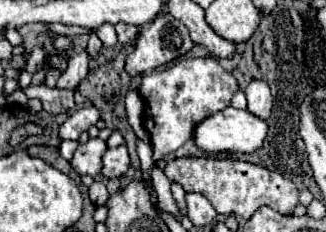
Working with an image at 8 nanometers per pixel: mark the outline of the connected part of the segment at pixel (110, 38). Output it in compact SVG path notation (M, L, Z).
M102 23L102 27L96 29L96 35L102 39L102 45L104 45L104 47L114 47L114 45L116 45L116 31L114 31L114 25Z

